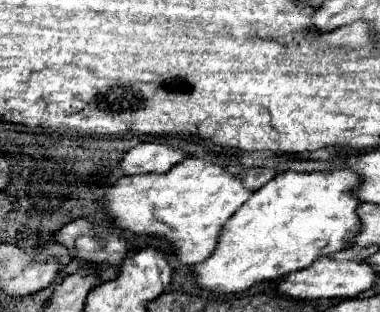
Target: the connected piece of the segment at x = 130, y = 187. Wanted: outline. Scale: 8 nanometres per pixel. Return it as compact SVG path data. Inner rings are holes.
M184 158L166 174L122 176L104 194L106 214L122 230L138 236L164 238L178 256L180 264L192 266L206 260L214 248L222 226L250 198L242 182L218 164Z

